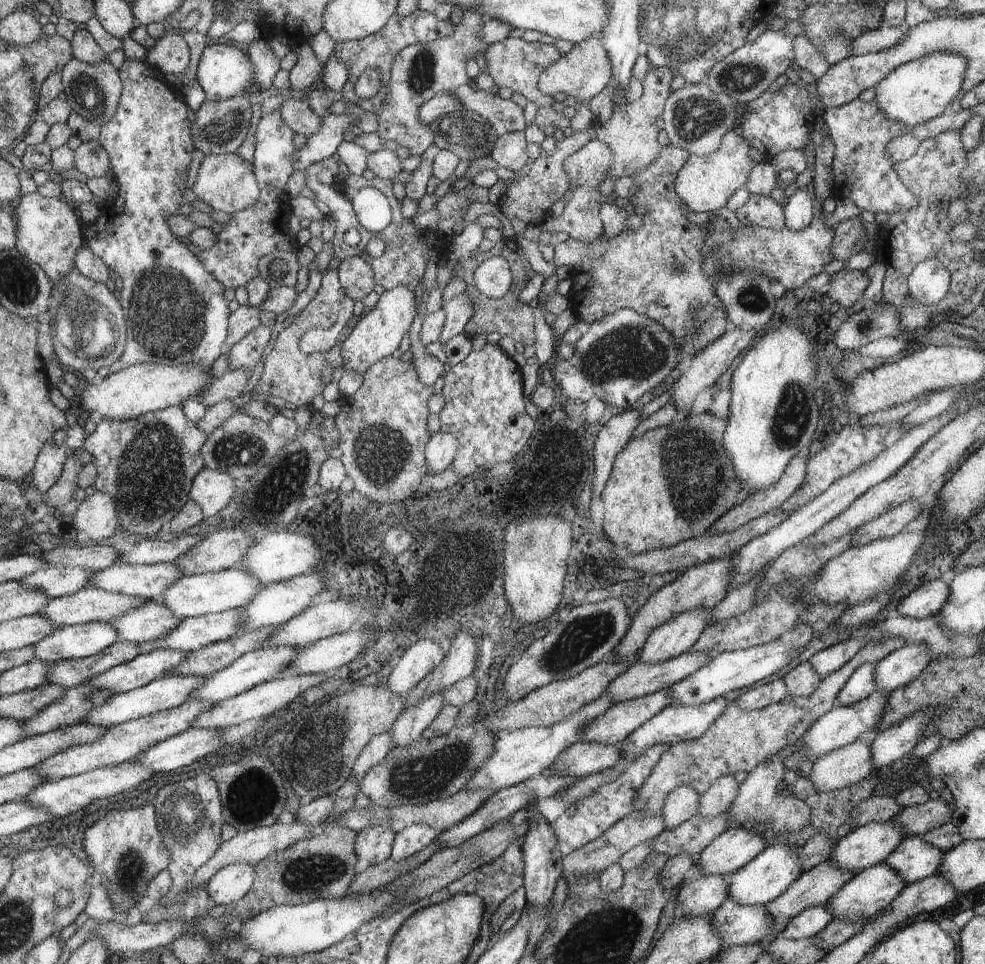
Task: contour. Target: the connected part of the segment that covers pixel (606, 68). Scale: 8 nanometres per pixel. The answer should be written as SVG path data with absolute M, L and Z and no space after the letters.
M590 37L580 44L575 44L571 51L561 55L554 64L547 66L543 74L539 76L537 87L540 92L551 98L557 92L566 92L568 96L574 96L578 100L578 106L576 106L577 113L571 118L571 127L574 132L585 133L598 119L596 109L590 107L588 103L608 85L613 75L611 70L610 57L603 42L600 38Z

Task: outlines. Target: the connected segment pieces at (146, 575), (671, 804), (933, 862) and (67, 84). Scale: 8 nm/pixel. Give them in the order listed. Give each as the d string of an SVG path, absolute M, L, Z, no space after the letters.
M120 562L92 574L89 583L92 587L155 601L160 601L165 588L184 575L175 562L151 565Z
M680 785L670 792L665 803L665 830L676 828L699 812L699 794L688 785Z
M904 837L902 842L898 843L897 848L885 858L884 862L893 867L907 883L915 883L923 878L936 875L939 872L943 856L944 852L927 843L924 837Z
M76 57L72 58L68 65L60 72L65 101L73 108L73 112L79 117L85 118L90 122L103 127L107 125L117 111L119 100L123 91L123 84L112 63L104 61L103 63L90 64Z

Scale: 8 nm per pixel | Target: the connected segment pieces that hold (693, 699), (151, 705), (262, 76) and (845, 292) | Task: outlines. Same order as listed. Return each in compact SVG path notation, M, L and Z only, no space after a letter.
M786 638L784 640L774 640L764 645L756 645L752 648L732 652L726 651L712 656L704 666L697 668L692 674L667 688L670 705L673 707L706 705L718 696L724 696L724 694L740 690L740 688L748 688L754 682L760 682L762 678L766 678L766 676L770 676L770 674L774 674L774 672L786 666L799 656L806 649L806 646L802 649L794 649Z
M170 675L154 679L146 686L135 688L125 693L114 693L102 705L90 709L84 723L111 727L120 723L125 723L134 719L148 716L152 713L173 709L190 699L190 695L205 681L202 675Z
M260 36L259 39L254 39L250 44L249 54L254 62L255 71L255 88L264 90L272 86L272 81L278 70L280 63L268 42Z
M842 269L832 275L832 282L824 290L832 297L834 304L847 309L863 296L870 284L870 277L867 271Z

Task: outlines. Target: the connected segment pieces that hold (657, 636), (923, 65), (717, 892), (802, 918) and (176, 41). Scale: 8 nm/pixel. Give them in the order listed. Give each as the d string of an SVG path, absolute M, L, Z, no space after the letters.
M702 609L686 611L665 622L645 642L638 661L656 665L688 653L705 632L709 612Z
M934 51L900 66L883 78L875 87L879 109L893 121L912 128L949 111L954 98L961 96L967 58L952 51Z
M701 873L694 884L680 888L676 894L675 906L682 908L683 917L712 916L728 896L728 884L722 876Z
M828 904L807 908L792 920L789 920L789 923L777 936L785 939L794 939L795 941L812 939L832 919L833 916L829 912Z
M165 34L156 40L154 48L147 50L145 62L164 75L182 75L189 68L190 50L186 41L180 35Z

